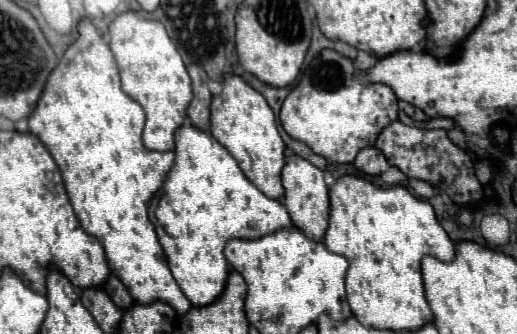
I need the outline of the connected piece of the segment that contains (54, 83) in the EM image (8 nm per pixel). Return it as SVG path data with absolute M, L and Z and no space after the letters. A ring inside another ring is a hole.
M82 19L78 33L80 37L50 73L44 93L28 117L30 133L50 151L82 229L102 243L112 273L124 281L132 299L142 305L168 301L178 315L184 315L192 303L174 281L148 219L148 203L166 181L174 165L174 153L150 151L142 145L144 109L122 91L116 59L106 37L88 19Z

